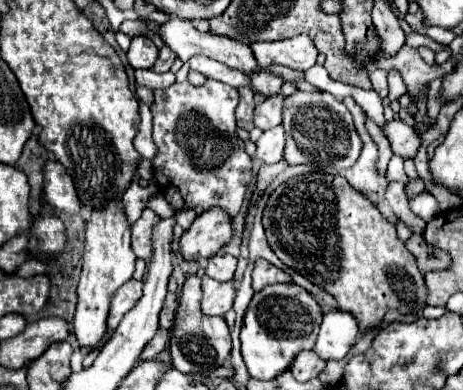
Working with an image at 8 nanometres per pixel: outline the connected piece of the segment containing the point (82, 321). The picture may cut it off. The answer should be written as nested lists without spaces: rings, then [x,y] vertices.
[[[109,202],[101,210],[95,210],[85,228],[85,254],[83,268],[77,286],[77,312],[73,320],[73,334],[79,348],[93,348],[107,332],[109,302],[119,286],[123,286],[135,272],[135,254],[131,250],[131,232],[127,216],[119,202]]]

